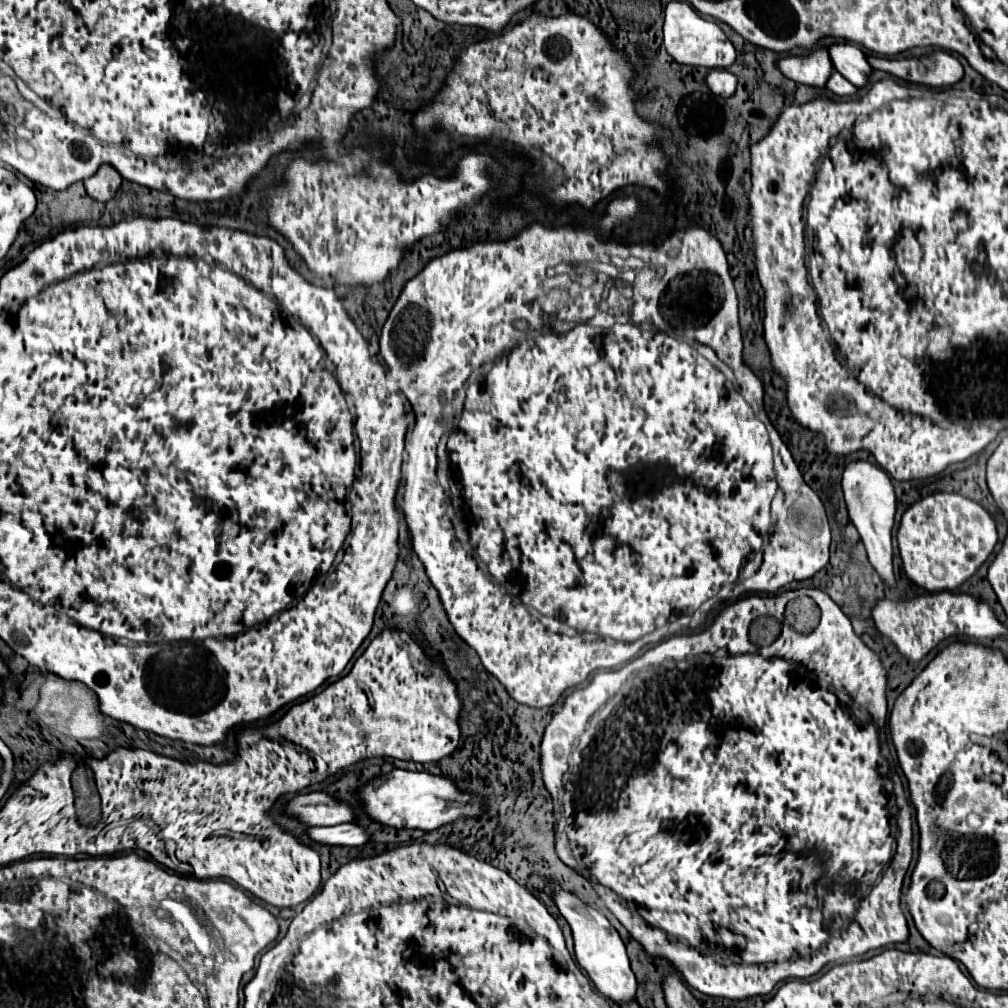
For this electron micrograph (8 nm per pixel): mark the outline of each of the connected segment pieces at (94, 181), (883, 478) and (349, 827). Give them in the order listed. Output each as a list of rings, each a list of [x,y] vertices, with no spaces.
[[[101,166],[91,178],[85,180],[87,194],[97,202],[109,202],[121,186],[121,176],[111,166]]]
[[[855,460],[845,466],[841,488],[845,494],[849,518],[861,534],[871,566],[877,570],[877,574],[889,588],[895,588],[895,576],[893,576],[893,564],[891,564],[891,556],[893,556],[891,530],[893,530],[893,520],[897,510],[897,498],[895,498],[895,490],[893,490],[889,474],[885,474],[885,470],[881,470],[879,466],[871,462]]]
[[[351,822],[327,828],[307,828],[305,834],[309,840],[323,846],[361,846],[369,840],[369,834]]]

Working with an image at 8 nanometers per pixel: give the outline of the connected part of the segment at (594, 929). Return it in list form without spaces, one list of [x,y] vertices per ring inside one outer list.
[[[563,888],[555,890],[555,904],[557,904],[561,916],[569,922],[569,926],[573,930],[575,958],[577,958],[579,966],[587,972],[587,976],[593,980],[595,988],[619,1006],[635,1000],[637,980],[631,970],[630,961],[625,952],[625,944],[619,938],[617,930],[609,924],[609,920],[599,910],[595,910],[593,906],[587,906],[583,900],[579,900],[577,896],[573,896],[571,892],[567,892]]]

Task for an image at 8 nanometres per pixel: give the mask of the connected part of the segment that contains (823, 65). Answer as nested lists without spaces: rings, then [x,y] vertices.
[[[817,48],[807,56],[781,58],[779,68],[787,78],[813,88],[825,88],[825,82],[833,72],[833,64],[825,48]]]

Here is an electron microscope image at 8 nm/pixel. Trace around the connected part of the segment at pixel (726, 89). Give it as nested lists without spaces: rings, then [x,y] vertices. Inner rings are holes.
[[[711,70],[707,76],[707,84],[711,92],[721,98],[729,98],[737,90],[737,78],[729,70]]]

